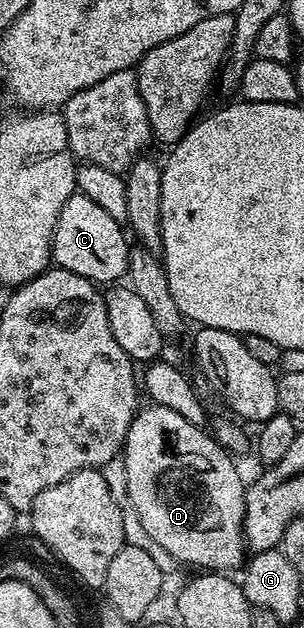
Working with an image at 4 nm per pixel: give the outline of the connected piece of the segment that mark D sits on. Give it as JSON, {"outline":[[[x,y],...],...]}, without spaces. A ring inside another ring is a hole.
{"outline":[[[153,404],[147,407],[147,410],[142,408],[135,413],[124,447],[128,496],[135,505],[141,524],[179,564],[187,562],[206,572],[237,571],[247,557],[248,547],[242,533],[246,507],[244,481],[234,467],[235,459],[203,427],[188,424],[188,420],[172,412],[172,408]]]}

